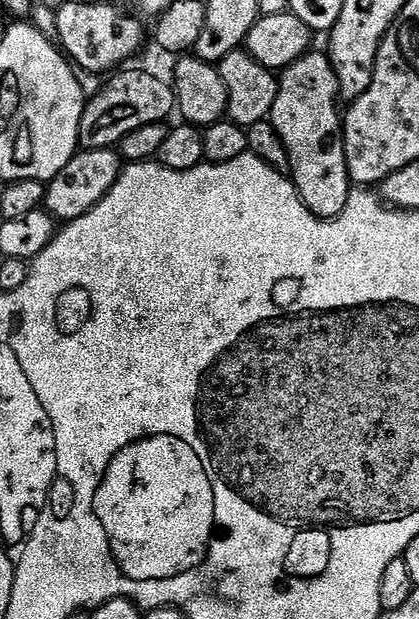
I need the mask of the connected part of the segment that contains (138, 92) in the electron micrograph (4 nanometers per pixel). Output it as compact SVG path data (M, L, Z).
M123 72L120 76L112 75L107 85L86 101L86 108L81 118L79 145L80 149L110 148L118 145L125 134L133 134L141 126L164 123L170 112L176 111L175 90L159 76L151 72Z

